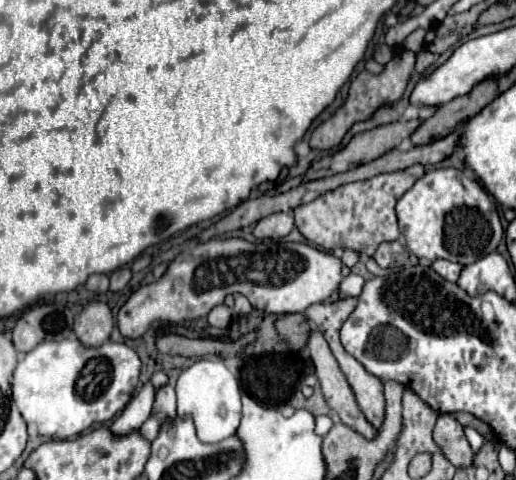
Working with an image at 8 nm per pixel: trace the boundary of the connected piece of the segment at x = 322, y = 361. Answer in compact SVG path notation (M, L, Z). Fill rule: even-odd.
M309 331L307 347L311 351L315 375L319 379L327 405L341 417L345 425L361 431L361 435L373 435L375 429L371 423L365 423L365 417L361 411L357 411L357 403L353 403L353 391L349 391L349 383L345 383L345 375L341 375L341 369L337 367L337 361L333 359L333 353L329 351L329 345L321 331Z

